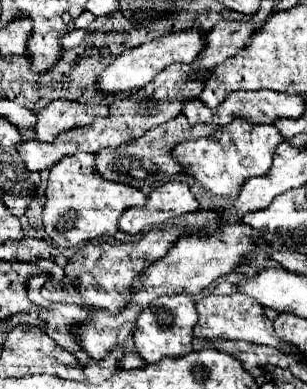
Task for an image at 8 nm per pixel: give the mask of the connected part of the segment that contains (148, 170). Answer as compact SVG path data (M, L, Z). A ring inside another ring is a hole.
M178 115L178 117L170 119L168 123L146 131L140 139L136 139L128 145L120 145L118 149L104 149L104 151L96 153L96 169L100 171L100 175L104 179L132 185L136 189L142 189L144 185L154 185L156 175L158 175L158 179L164 179L164 177L184 173L184 167L180 167L180 163L176 163L172 159L172 147L176 147L176 143L184 143L188 139L198 139L200 137L198 133L200 133L200 125L190 125L184 115Z

